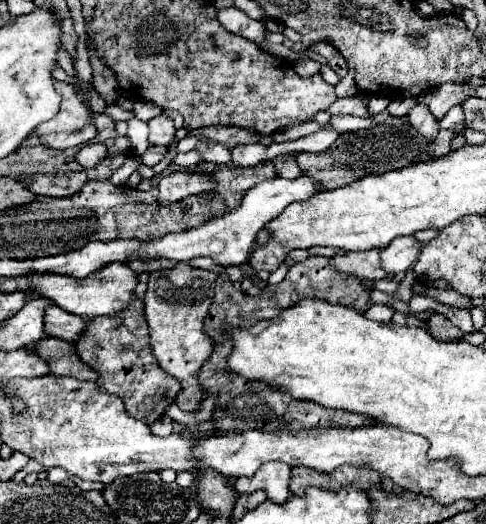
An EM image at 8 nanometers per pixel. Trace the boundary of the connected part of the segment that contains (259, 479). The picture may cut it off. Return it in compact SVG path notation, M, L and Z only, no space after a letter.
M266 462L252 478L238 478L234 488L240 494L252 494L256 490L264 490L266 496L276 502L284 504L292 492L290 492L290 480L292 480L292 468L288 464L278 462Z

